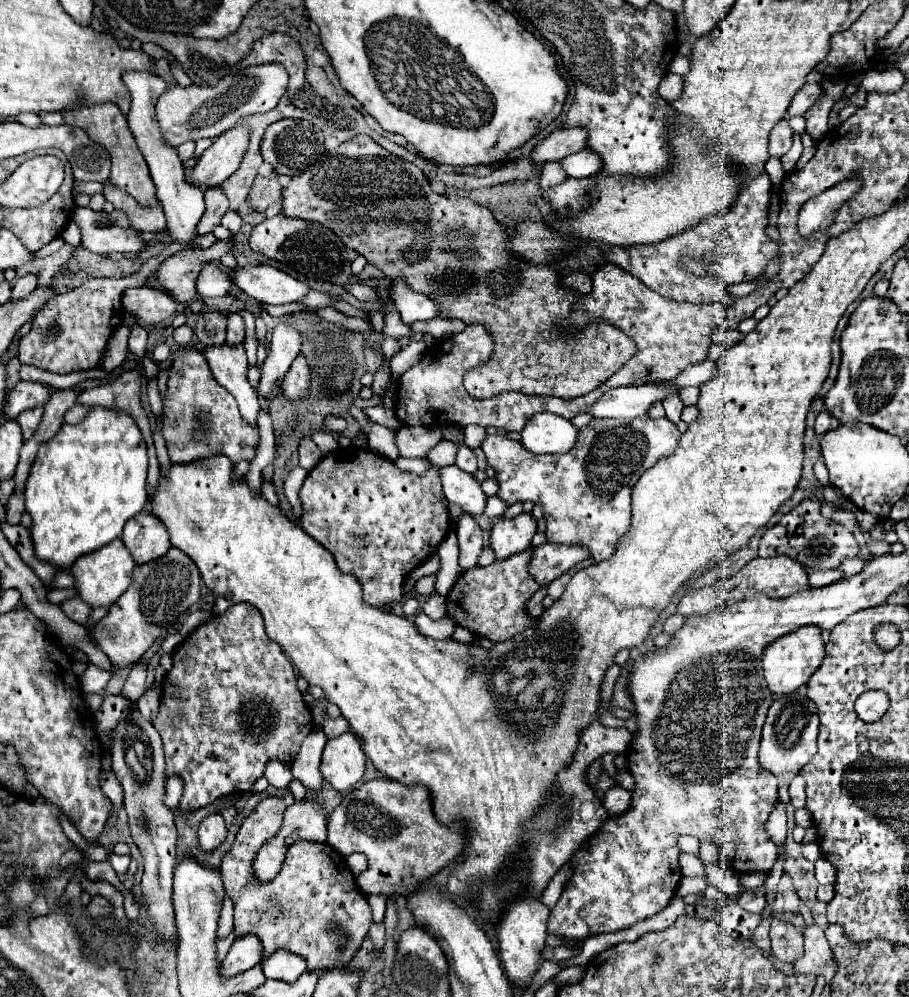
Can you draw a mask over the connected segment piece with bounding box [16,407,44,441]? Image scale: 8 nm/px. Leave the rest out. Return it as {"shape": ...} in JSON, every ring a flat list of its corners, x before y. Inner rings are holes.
{"shape":[[34,407,34,409,22,411,22,413,16,417,16,421,18,421,20,427,22,427,24,441,28,441,28,439,34,435,34,431,36,431,40,419,42,419,42,413,44,413,44,407]]}

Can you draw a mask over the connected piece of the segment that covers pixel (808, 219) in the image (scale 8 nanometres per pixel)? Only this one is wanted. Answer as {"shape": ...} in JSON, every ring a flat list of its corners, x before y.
{"shape":[[846,179,844,183,838,183,826,189,824,193,812,197,810,201,806,201,800,209,800,219,798,219,800,235,808,237,816,231,824,231,832,223,838,207,842,207,842,203,850,199,850,195,856,195,860,187,862,183,858,183,858,179]]}

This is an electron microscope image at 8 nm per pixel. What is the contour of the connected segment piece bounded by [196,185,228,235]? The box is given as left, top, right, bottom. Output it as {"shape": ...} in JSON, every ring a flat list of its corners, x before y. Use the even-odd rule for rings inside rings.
{"shape":[[208,187,204,191,204,201,206,201,206,211,200,219,200,223,196,225,196,231,200,235,206,235,212,231,212,227,216,227,220,223,220,217,228,211,228,199,222,191,222,187]]}

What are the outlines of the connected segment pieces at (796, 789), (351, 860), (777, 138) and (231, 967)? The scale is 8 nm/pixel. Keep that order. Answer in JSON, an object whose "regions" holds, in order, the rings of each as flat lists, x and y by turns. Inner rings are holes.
{"regions":[[[798,774,792,780,789,786,790,803,796,808,802,808,805,806,805,781,804,778]],[[354,853,354,855,348,857,348,867,350,867,352,875,358,877,362,871,366,871,366,867,368,867,368,859,366,859,364,855,360,855,360,853]],[[784,119,770,133,770,155,772,157,782,157,784,153,788,153,790,147,792,147,792,129,790,129,788,121]],[[242,935,236,937,230,953,222,961,222,977,234,977,246,969,252,969,262,961,262,943,258,935]]]}

